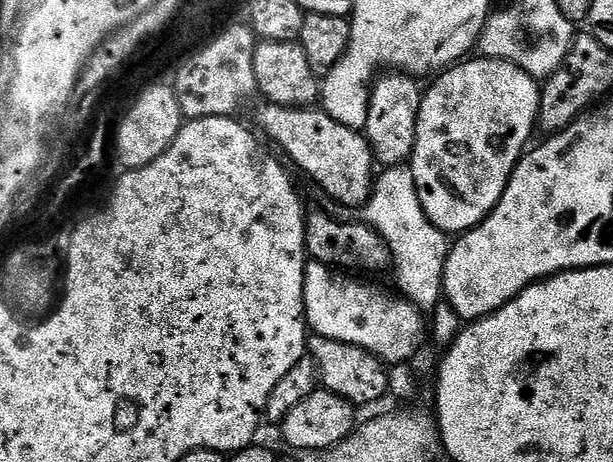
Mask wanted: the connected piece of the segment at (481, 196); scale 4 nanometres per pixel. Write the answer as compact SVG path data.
M476 58L477 60L469 60L466 59L464 62L454 63L452 66L444 69L436 77L437 80L433 85L430 86L429 89L424 89L422 98L421 98L421 109L419 110L419 114L417 115L417 141L415 142L415 146L413 147L413 154L411 157L411 171L413 173L413 177L415 178L415 190L419 194L419 202L423 206L423 210L427 214L427 218L433 225L438 228L439 231L446 234L454 234L453 232L457 232L456 234L464 234L469 231L471 228L477 227L478 224L481 223L482 220L485 219L486 216L489 215L490 212L493 211L494 208L497 207L497 203L501 200L501 195L505 193L505 187L509 185L509 179L513 177L513 172L517 168L517 163L521 160L523 153L526 151L525 143L529 140L529 135L532 134L533 128L535 132L535 125L539 120L539 113L541 111L541 88L539 87L538 81L533 78L531 73L525 73L523 70L519 68L517 65L513 65L509 61L503 61L498 59L486 59L486 58Z

